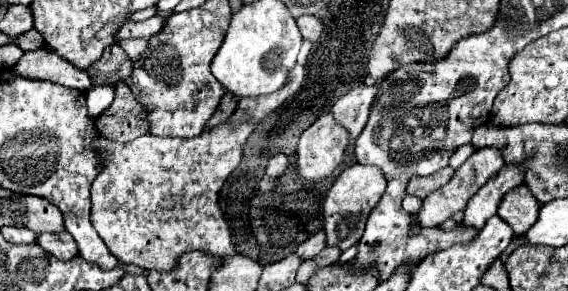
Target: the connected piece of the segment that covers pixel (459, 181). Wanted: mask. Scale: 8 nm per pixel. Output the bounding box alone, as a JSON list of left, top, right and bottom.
[419,147,503,227]

